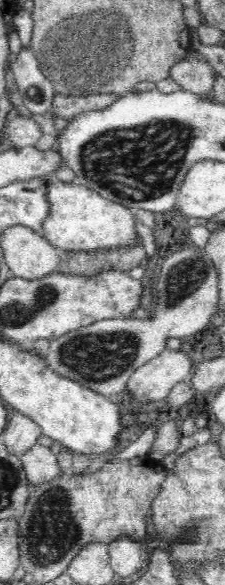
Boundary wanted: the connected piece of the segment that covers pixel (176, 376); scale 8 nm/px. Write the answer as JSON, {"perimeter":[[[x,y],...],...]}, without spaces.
{"perimeter":[[[163,349],[129,377],[127,392],[139,403],[167,401],[174,384],[189,379],[193,366],[186,351]]]}

